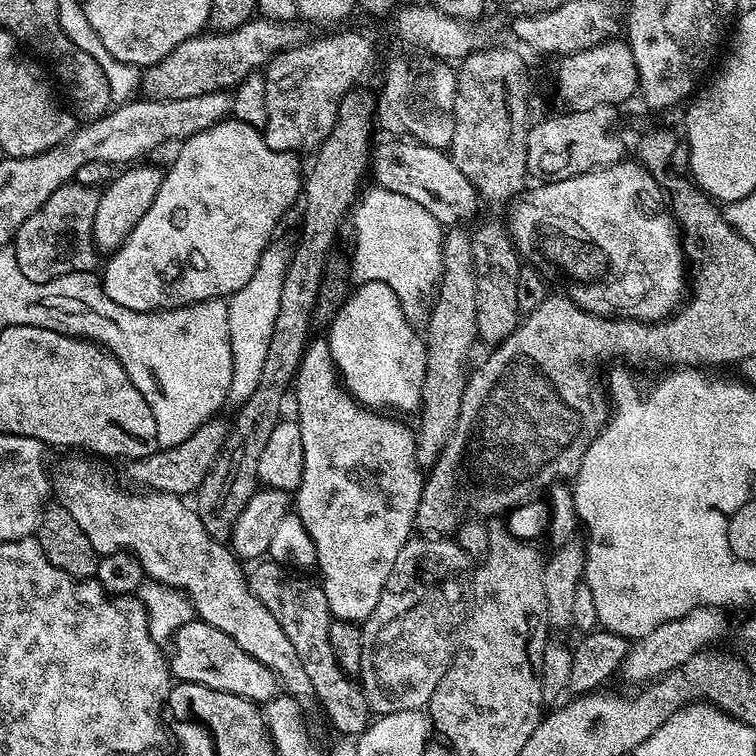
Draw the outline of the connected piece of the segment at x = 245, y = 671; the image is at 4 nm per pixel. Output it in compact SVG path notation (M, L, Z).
M193 618L174 634L170 645L170 667L177 681L238 694L238 698L252 700L261 706L278 695L278 678L271 670L258 662L258 658L250 658L250 654L246 654L230 634L222 634L222 630L199 618Z

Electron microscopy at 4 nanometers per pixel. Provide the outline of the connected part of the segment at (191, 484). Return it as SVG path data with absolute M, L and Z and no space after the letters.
M216 418L203 424L195 434L186 438L186 441L179 443L178 446L159 449L146 458L127 461L123 465L124 476L129 480L127 483L140 490L174 493L179 497L195 493L216 461L217 454L221 452L221 446L227 436L227 423L219 420Z

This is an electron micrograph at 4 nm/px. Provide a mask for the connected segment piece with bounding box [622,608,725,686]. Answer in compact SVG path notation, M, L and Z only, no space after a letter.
M695 608L690 614L674 622L666 622L658 626L658 630L650 630L641 640L635 641L629 647L622 676L629 680L629 685L643 686L651 684L653 680L659 680L670 670L682 666L695 654L695 652L705 651L724 632L725 613L718 608Z

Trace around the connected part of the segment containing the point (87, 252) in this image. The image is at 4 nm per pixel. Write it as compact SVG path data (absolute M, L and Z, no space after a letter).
M75 182L66 183L58 190L54 190L54 194L50 194L50 198L46 198L46 202L42 202L42 206L38 206L38 210L34 210L34 214L30 214L30 218L26 218L22 226L18 226L16 238L10 245L11 251L16 254L22 274L30 278L31 282L44 283L75 272L95 273L98 268L98 264L96 267L98 245L92 235L94 234L94 214L98 210L99 201L100 192L95 187Z

